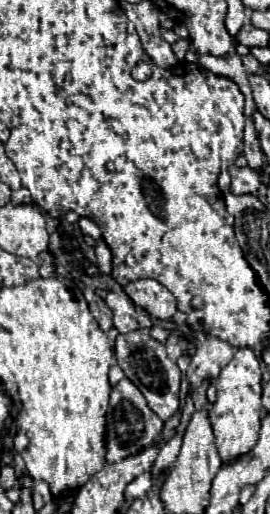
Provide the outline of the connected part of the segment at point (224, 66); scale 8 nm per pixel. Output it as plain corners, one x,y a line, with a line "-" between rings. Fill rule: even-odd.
232,53
230,57
216,57
215,59
209,57
208,54
202,55
199,57
198,63
218,77
230,77
242,89
242,95
246,97
246,117
250,117
254,113
254,103
250,99
250,83
242,69
242,59
236,53

